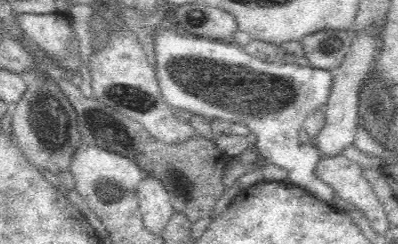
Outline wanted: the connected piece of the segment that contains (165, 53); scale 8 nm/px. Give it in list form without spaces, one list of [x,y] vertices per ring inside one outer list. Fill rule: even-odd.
[[[160,30],[154,38],[154,52],[158,56],[156,60],[156,74],[158,74],[158,84],[162,90],[164,100],[178,112],[194,112],[198,116],[210,118],[210,120],[226,120],[232,124],[242,124],[250,132],[256,134],[260,158],[266,158],[270,164],[276,164],[286,170],[288,178],[286,182],[304,190],[310,194],[314,200],[322,202],[324,206],[342,210],[342,202],[336,196],[334,188],[318,178],[318,162],[320,162],[320,152],[314,146],[306,146],[300,140],[300,132],[304,128],[304,120],[322,104],[328,102],[332,84],[334,84],[334,72],[326,70],[316,70],[312,66],[298,66],[298,64],[266,64],[262,60],[256,60],[242,52],[242,46],[238,42],[218,42],[218,40],[206,40],[198,38],[192,34],[180,34],[172,30]]]

